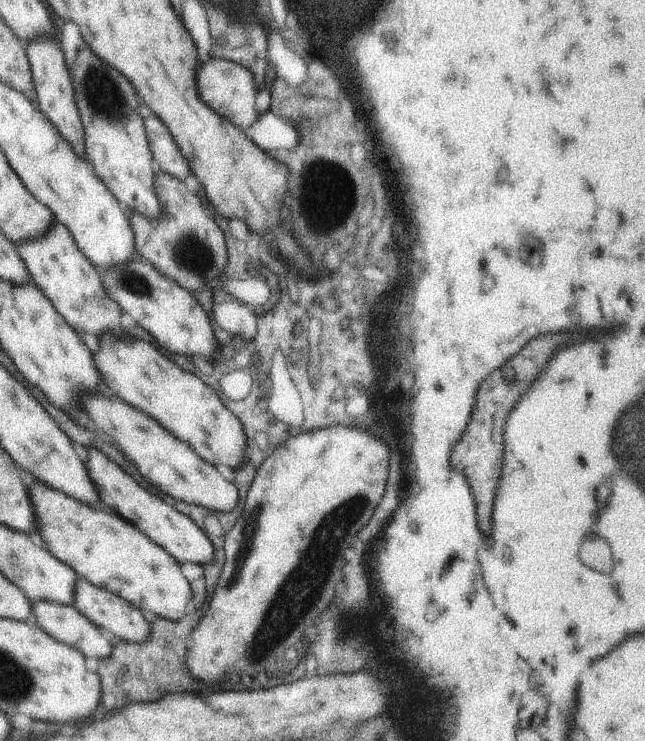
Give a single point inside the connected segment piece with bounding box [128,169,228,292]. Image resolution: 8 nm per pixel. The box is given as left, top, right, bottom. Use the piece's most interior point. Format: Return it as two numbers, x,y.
184,243

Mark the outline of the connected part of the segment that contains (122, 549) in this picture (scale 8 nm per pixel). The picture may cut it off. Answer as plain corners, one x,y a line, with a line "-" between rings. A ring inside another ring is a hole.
44,484
30,486
30,498
34,500
36,518
38,518
36,540
48,549
56,560
67,564
79,577
90,584
120,595
132,606
137,606
140,610
150,610
159,618
176,621
182,620
187,615
186,606
192,600
192,585
182,576
179,561
172,558
151,538
142,534
138,527
128,524
124,518
116,516
112,510
108,514
108,512
102,512
100,508
90,508
86,504
82,506
82,502
76,502
74,498
68,498
66,494
52,490

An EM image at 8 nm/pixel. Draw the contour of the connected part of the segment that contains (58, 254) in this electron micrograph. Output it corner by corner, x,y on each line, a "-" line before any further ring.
54,219
52,228
46,230
46,234
30,242
18,242
15,247
31,281
52,302
54,310
57,310
70,326
76,326
78,330
86,334
89,332
92,336
112,332
114,336
124,338
126,331
120,325
120,316
124,313
122,308
106,294
100,278
101,269
95,267
86,255
82,254
66,226

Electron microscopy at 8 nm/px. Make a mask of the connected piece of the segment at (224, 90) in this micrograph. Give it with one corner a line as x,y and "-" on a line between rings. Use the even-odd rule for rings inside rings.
211,58
206,64
202,63
202,72
198,68
200,98
230,122
232,122
232,110
234,110
234,124
240,128
248,128
262,115
256,110
256,96
259,89
250,70
242,68
240,64
231,60

